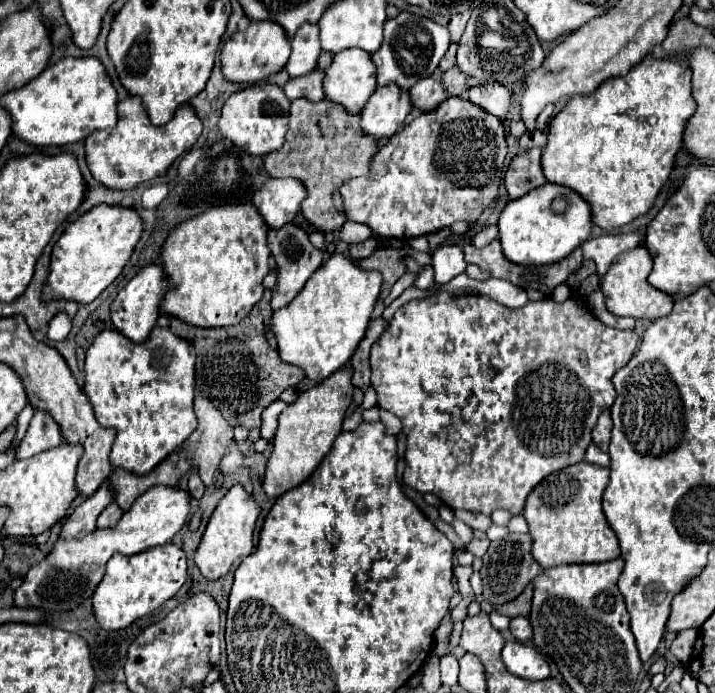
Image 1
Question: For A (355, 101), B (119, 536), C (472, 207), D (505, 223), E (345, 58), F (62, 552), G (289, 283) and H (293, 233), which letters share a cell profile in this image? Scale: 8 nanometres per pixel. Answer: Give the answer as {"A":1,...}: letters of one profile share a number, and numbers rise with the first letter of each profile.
{"A":1,"B":2,"C":3,"D":4,"E":1,"F":2,"G":5,"H":5}

